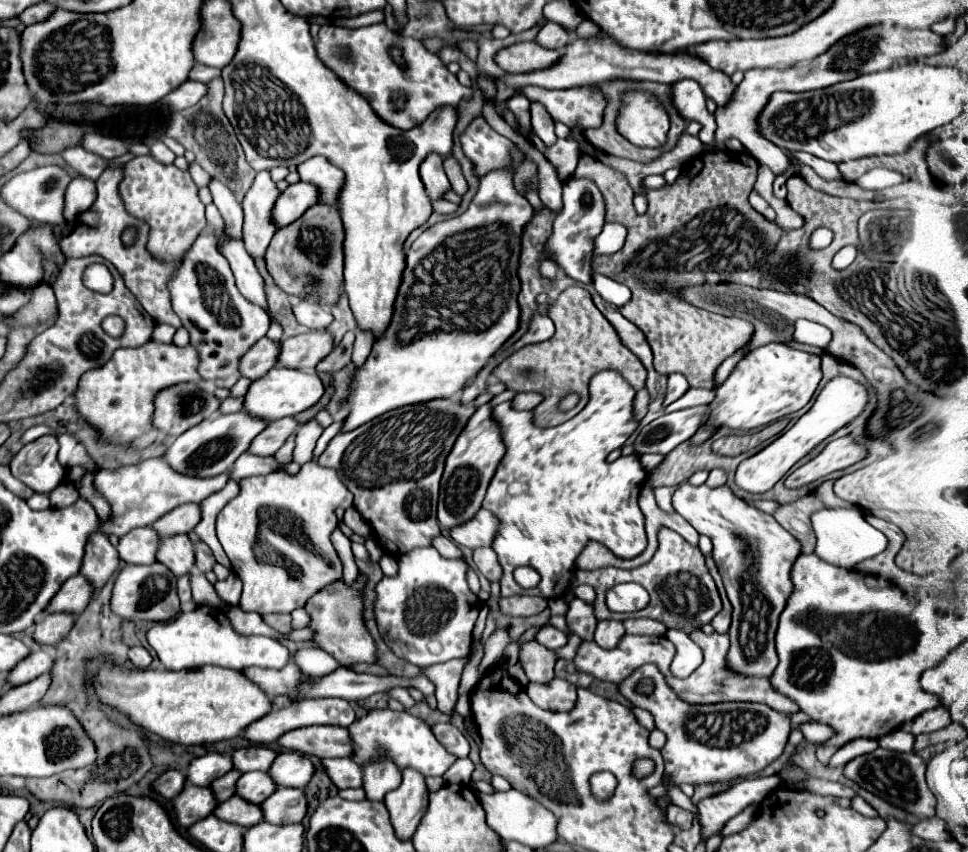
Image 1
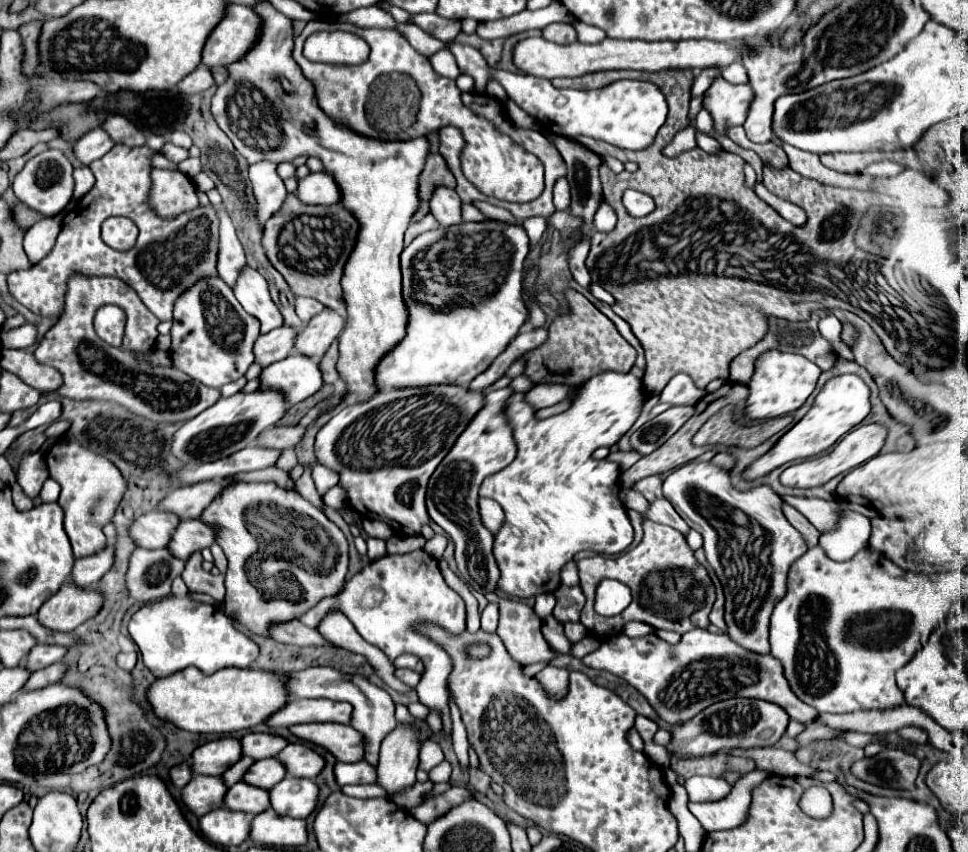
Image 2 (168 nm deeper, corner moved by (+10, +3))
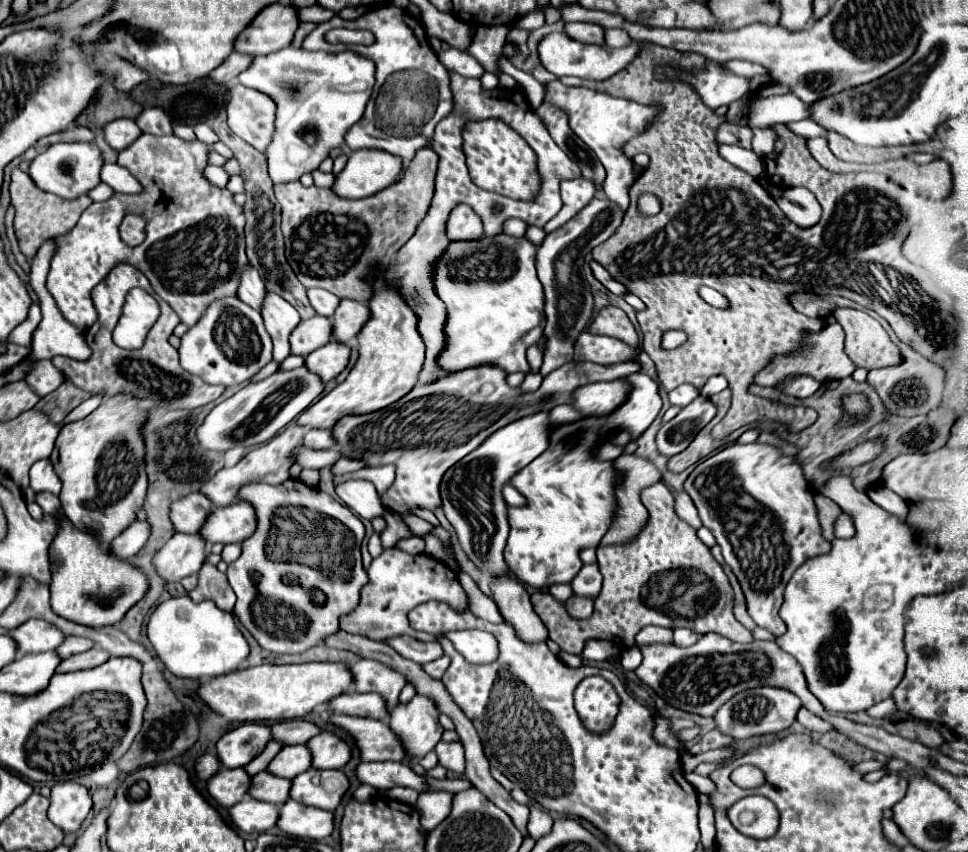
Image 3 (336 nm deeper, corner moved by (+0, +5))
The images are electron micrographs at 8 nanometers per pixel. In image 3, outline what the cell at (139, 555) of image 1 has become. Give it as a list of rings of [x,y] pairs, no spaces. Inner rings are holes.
[[[195,491],[171,505],[171,521],[181,533],[199,533],[213,507],[209,497]]]

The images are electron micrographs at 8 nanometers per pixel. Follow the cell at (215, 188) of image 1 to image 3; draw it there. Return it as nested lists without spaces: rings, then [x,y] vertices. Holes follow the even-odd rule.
[[[249,265],[247,271],[245,271],[243,277],[241,277],[237,297],[239,297],[243,303],[247,303],[249,307],[261,311],[263,301],[265,301],[265,295],[267,295],[267,291],[265,291],[265,285],[263,285],[261,277],[259,277],[257,271]]]

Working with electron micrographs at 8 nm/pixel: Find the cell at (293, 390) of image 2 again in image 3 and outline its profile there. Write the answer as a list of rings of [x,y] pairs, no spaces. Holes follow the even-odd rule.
[[[331,341],[325,347],[307,355],[309,371],[317,373],[325,383],[335,379],[347,365],[351,357],[351,347],[339,341]]]

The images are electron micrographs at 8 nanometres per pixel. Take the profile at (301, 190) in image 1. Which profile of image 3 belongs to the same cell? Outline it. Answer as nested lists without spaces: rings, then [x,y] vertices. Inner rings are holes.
[[[359,149],[349,155],[345,169],[335,177],[333,191],[345,199],[361,199],[389,187],[403,173],[399,157],[377,149]]]

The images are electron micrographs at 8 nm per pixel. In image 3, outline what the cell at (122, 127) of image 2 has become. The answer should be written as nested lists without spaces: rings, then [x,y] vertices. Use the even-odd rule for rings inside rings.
[[[159,107],[145,109],[137,117],[137,125],[141,127],[143,133],[153,133],[153,135],[169,135],[169,133],[173,133],[173,125],[171,125],[169,115],[165,115],[165,111],[161,111]]]

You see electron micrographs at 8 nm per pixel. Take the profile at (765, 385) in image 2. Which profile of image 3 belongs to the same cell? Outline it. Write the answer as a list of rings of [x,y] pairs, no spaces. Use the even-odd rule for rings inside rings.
[[[795,377],[795,379],[789,379],[787,383],[783,383],[779,389],[785,391],[787,395],[793,395],[793,397],[799,397],[799,399],[805,399],[805,397],[811,397],[817,389],[821,387],[819,381],[815,381],[813,377]]]

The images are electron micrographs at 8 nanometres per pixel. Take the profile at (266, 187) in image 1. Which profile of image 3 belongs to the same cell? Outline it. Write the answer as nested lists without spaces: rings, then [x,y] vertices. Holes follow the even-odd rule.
[[[287,47],[277,53],[257,57],[253,61],[253,67],[243,71],[239,75],[239,83],[245,87],[257,89],[265,95],[269,95],[275,105],[275,133],[273,141],[267,147],[267,159],[269,159],[269,175],[273,183],[287,183],[287,181],[297,181],[303,173],[315,171],[325,157],[329,157],[329,151],[335,147],[341,147],[345,141],[345,131],[357,123],[367,107],[367,101],[373,93],[373,83],[375,83],[375,67],[371,59],[365,59],[363,55],[357,55],[353,51],[345,53],[325,53],[325,51],[305,51],[305,49],[295,49]],[[303,133],[311,135],[311,145],[303,139]]]

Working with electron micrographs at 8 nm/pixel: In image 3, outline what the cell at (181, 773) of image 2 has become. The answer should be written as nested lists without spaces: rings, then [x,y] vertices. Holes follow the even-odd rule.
[[[203,755],[203,757],[199,757],[199,761],[195,763],[195,771],[197,771],[197,777],[199,779],[211,779],[217,771],[219,771],[219,767],[221,767],[221,763],[219,763],[219,759],[217,759],[217,755]]]

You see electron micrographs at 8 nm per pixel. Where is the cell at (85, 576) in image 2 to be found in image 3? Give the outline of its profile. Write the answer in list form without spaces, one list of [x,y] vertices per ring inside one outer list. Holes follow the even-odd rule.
[[[135,521],[109,547],[113,549],[113,555],[117,555],[119,559],[131,559],[147,543],[147,539],[149,539],[149,523]]]

